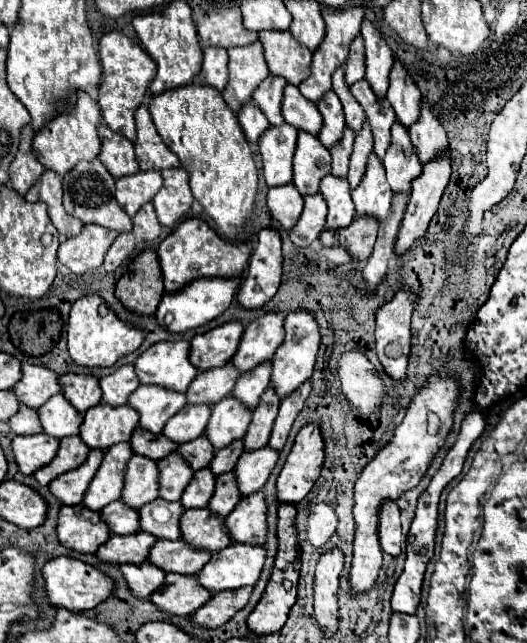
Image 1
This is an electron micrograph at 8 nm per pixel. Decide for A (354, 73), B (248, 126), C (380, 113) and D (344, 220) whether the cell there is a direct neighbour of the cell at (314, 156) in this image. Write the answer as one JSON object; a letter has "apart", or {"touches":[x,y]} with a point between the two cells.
{"A":"apart","B":"apart","C":"apart","D":{"touches":[321,180]}}

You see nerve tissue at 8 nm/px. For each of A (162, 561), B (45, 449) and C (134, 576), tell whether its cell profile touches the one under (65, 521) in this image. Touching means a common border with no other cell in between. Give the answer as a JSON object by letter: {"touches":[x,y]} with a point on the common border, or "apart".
{"A":"apart","B":"apart","C":"apart"}

